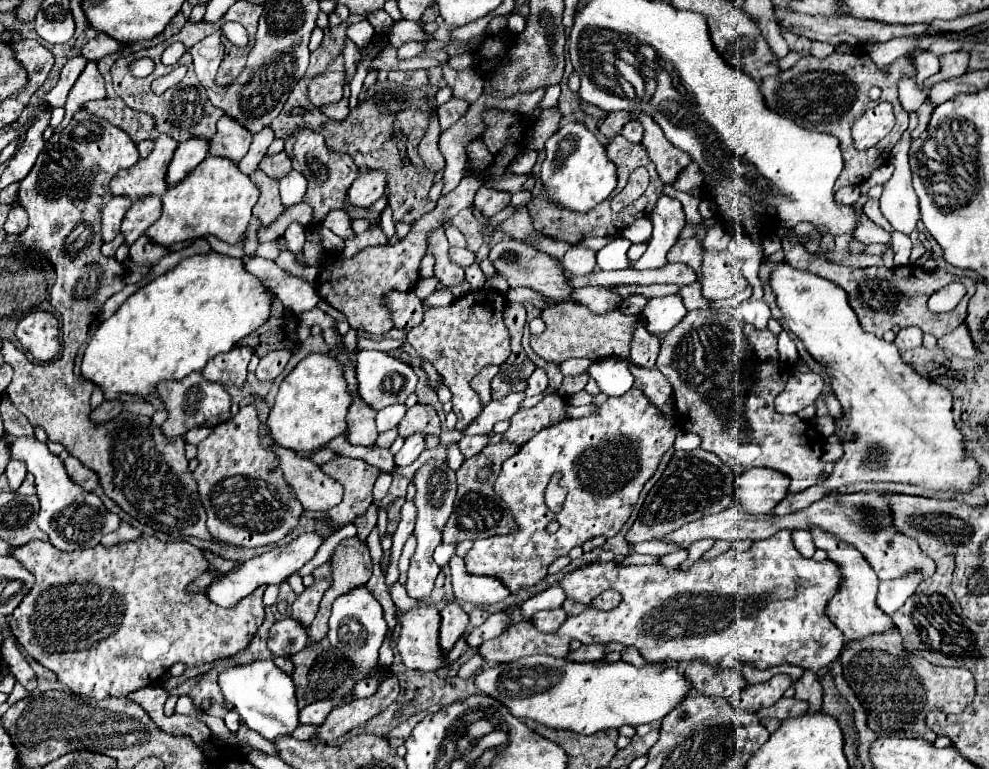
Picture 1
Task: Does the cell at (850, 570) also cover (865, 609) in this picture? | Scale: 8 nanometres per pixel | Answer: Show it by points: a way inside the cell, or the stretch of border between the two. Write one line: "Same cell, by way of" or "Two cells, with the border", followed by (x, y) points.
Same cell, by way of (865, 590)

